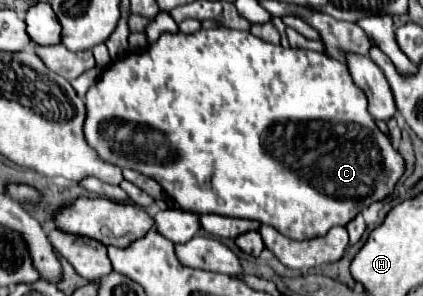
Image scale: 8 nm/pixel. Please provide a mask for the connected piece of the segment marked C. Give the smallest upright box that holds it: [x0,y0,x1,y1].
[85,28,405,240]

